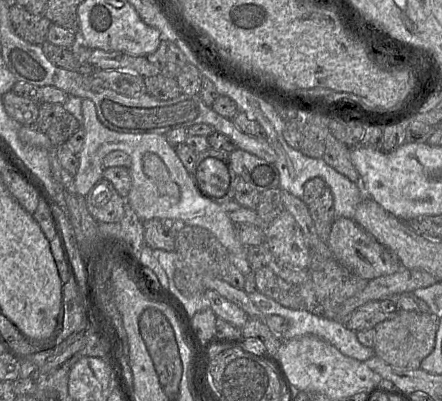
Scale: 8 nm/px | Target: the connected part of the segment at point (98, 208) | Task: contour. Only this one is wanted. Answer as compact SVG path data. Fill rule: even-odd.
M99 180L85 199L88 212L97 222L121 222L125 212L125 199L108 180Z

